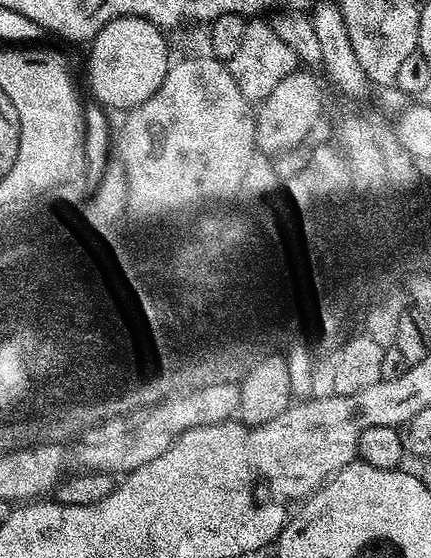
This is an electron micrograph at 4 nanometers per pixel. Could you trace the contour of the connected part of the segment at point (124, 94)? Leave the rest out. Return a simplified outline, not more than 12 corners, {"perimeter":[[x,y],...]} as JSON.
{"perimeter":[[137,16],[90,41],[88,80],[109,109],[146,102],[170,67],[165,33]]}

